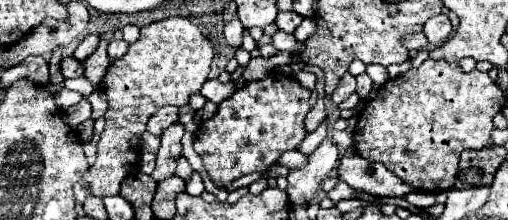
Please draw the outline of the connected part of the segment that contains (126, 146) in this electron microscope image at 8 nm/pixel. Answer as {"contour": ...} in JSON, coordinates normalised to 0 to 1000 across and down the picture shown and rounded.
{"contour":[[[341,73],[278,127],[274,182],[254,209],[246,255],[215,300],[199,382],[199,409],[211,427],[215,464],[207,509],[207,591],[191,664],[191,736],[144,845],[152,927],[163,927],[175,891],[211,900],[234,882],[242,818],[270,782],[278,700],[274,645],[293,527],[301,527],[309,491],[325,473],[364,482],[372,436],[388,427],[407,364],[415,273],[415,191],[368,82]]]}

